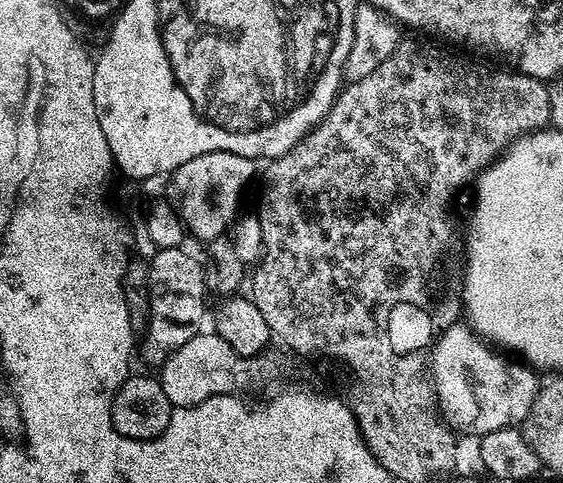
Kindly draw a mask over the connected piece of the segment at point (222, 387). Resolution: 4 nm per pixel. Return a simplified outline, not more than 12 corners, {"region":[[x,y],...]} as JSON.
{"region":[[216,331],[159,368],[163,394],[190,408],[229,394],[231,346]]}

